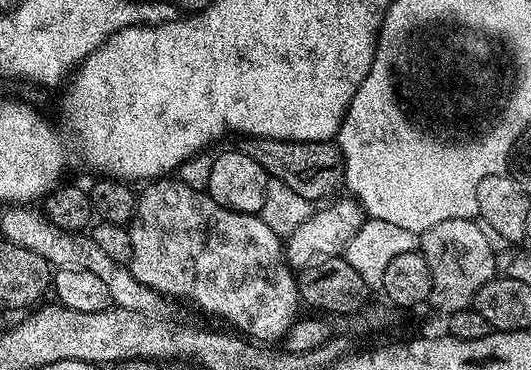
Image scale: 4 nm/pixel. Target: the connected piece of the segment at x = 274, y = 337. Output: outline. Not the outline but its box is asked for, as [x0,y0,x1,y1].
[129,180,301,344]

